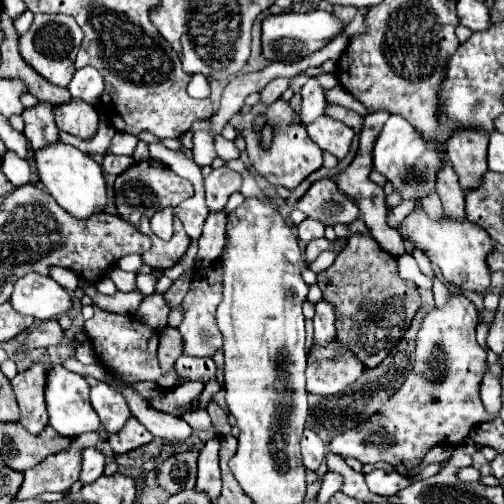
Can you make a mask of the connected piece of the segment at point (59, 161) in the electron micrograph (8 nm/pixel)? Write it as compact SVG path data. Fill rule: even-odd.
M60 141L52 147L36 151L34 159L36 159L36 169L42 177L46 191L72 217L88 219L88 217L104 211L104 207L108 203L108 199L106 199L106 179L104 179L102 167L90 155L86 155L86 153L78 151L76 147Z

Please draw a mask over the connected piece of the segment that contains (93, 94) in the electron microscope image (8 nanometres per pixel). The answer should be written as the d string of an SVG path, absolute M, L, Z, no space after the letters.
M82 67L74 73L74 79L68 85L72 97L82 99L90 105L98 105L100 95L104 91L104 77L96 67Z

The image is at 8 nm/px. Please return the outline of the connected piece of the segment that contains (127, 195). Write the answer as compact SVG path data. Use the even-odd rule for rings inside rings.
M146 159L146 161L134 163L132 167L128 167L122 175L118 175L118 179L114 183L114 191L116 191L118 215L122 219L126 219L128 223L132 223L134 227L138 227L144 235L152 235L150 217L158 209L178 207L184 199L194 195L194 187L190 181L178 177L170 167L166 167L164 163L154 161L154 159Z

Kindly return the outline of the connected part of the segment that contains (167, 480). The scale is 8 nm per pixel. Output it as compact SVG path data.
M184 451L168 457L158 465L158 483L168 493L180 493L184 489L194 489L196 483L196 451Z

